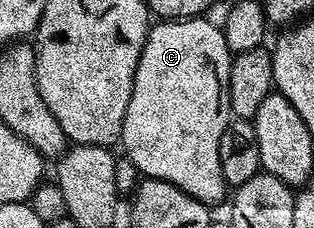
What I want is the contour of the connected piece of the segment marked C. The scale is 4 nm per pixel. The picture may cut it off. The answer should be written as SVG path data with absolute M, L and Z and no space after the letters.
M206 17L159 20L147 34L147 43L141 52L137 72L133 80L133 92L123 121L123 137L126 157L143 178L165 180L181 192L201 200L212 208L226 199L229 187L221 172L219 141L233 115L229 104L229 68L233 57L222 29Z

